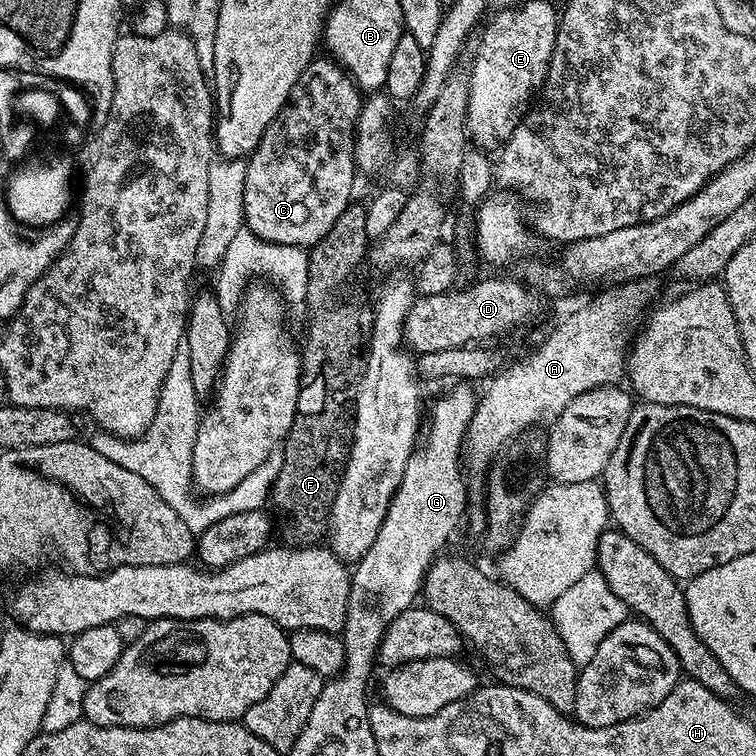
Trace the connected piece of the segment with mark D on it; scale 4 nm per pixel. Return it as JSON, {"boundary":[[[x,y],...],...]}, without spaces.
{"boundary":[[[492,276],[489,280],[470,285],[462,292],[451,290],[429,296],[417,295],[406,314],[404,344],[413,353],[419,354],[466,348],[491,341],[488,340],[491,336],[500,336],[511,328],[520,328],[539,314],[542,296],[535,287],[532,288],[527,288],[520,280]]]}

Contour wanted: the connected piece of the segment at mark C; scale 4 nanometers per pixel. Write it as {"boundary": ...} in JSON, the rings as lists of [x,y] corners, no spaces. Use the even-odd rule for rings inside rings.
{"boundary":[[[314,58],[306,66],[306,70],[298,74],[298,82],[294,82],[294,90],[290,90],[282,110],[274,118],[274,122],[270,122],[258,146],[246,160],[245,225],[255,236],[266,242],[298,246],[305,250],[326,238],[326,234],[330,234],[330,226],[338,222],[338,214],[342,214],[342,210],[353,203],[352,187],[356,184],[356,176],[358,177],[354,141],[362,92],[335,60],[320,59]]]}

